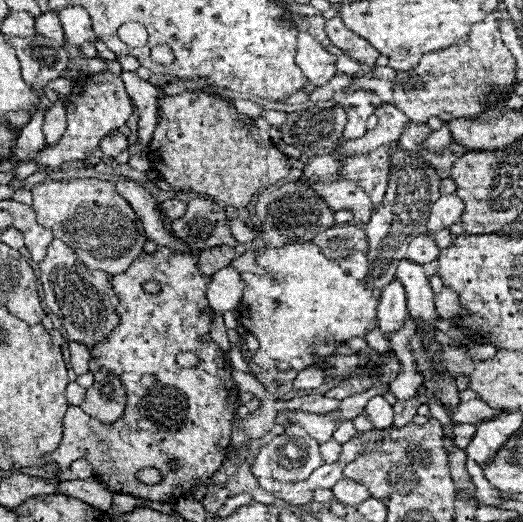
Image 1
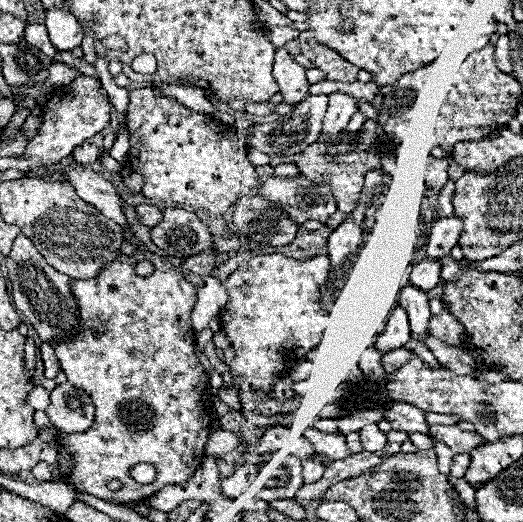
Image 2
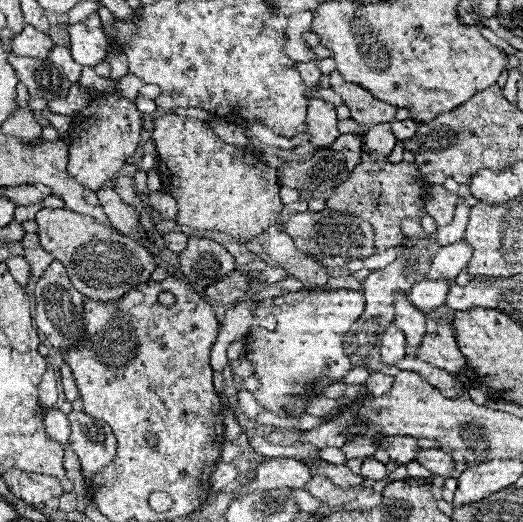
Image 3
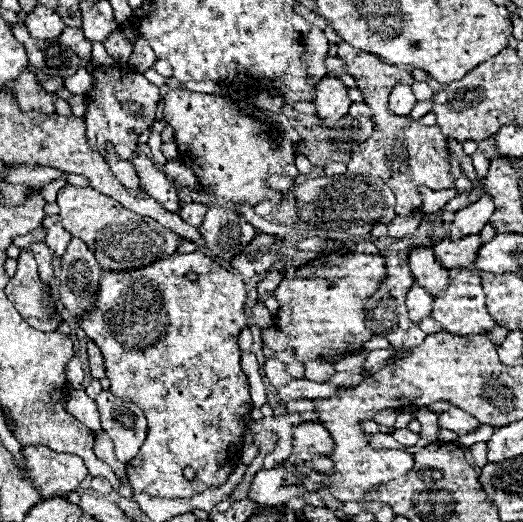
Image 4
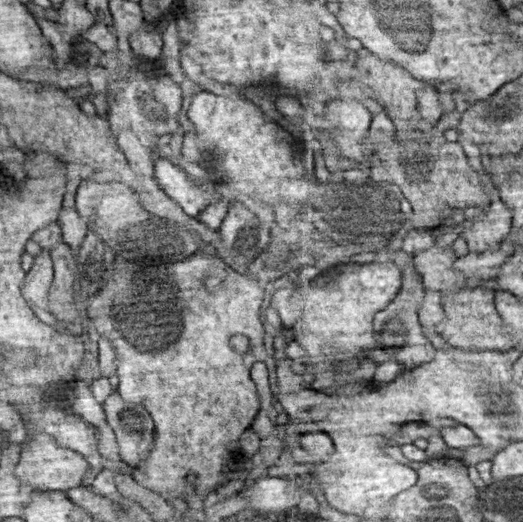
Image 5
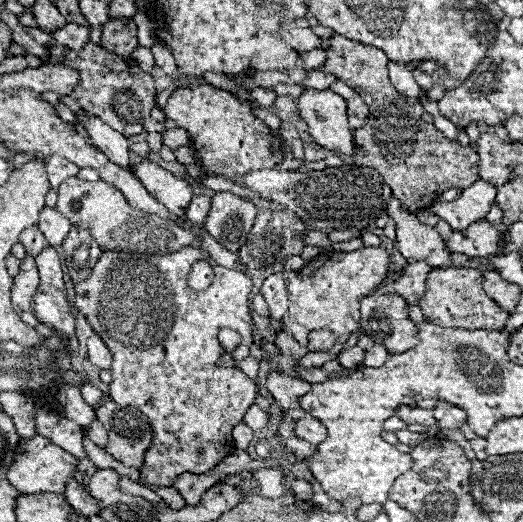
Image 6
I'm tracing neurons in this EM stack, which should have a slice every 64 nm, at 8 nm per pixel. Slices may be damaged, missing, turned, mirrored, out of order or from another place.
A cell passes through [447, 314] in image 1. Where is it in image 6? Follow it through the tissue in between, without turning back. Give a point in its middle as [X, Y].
[455, 298]

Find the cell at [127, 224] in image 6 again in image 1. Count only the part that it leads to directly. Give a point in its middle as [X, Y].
[101, 229]

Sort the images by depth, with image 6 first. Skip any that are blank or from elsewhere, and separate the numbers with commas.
6, 5, 4, 3, 2, 1

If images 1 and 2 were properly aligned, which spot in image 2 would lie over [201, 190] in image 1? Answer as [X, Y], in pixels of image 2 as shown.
[178, 201]

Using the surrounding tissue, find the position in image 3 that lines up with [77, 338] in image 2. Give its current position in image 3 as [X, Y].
[95, 365]

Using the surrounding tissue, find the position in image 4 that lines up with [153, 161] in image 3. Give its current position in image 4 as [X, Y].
[169, 139]

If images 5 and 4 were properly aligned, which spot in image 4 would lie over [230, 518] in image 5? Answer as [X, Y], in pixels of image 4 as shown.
[228, 512]

